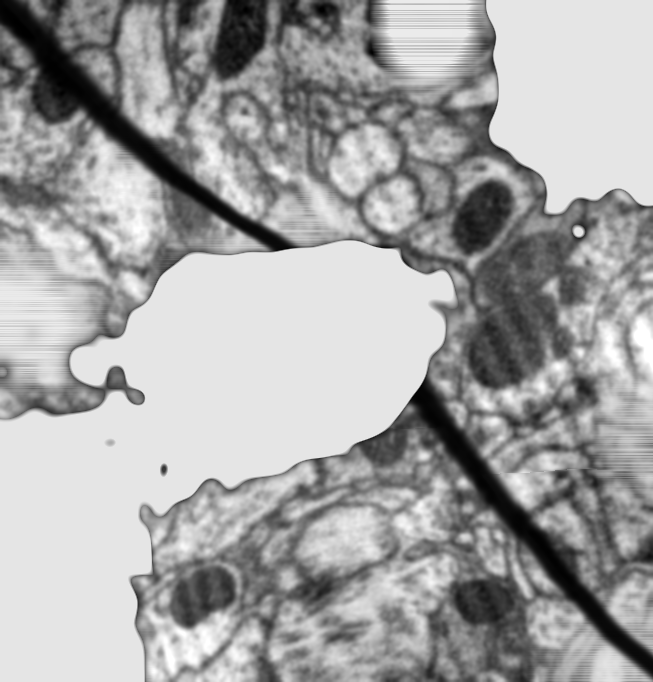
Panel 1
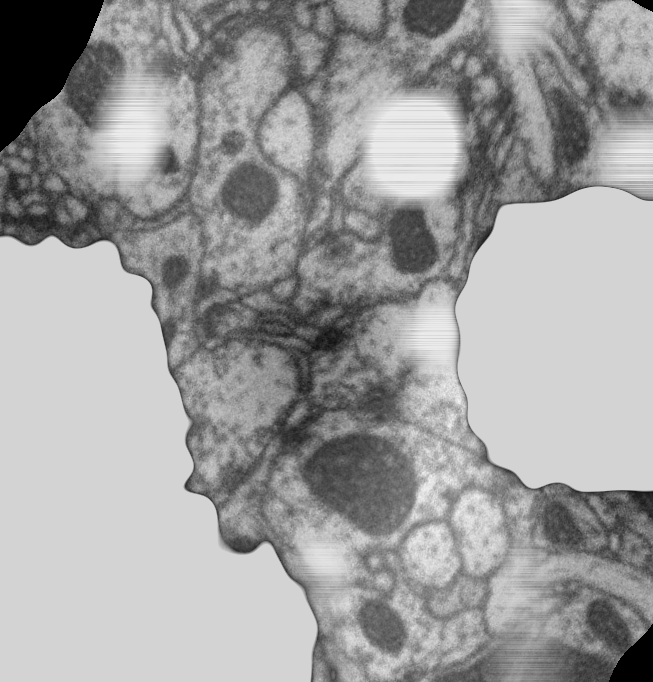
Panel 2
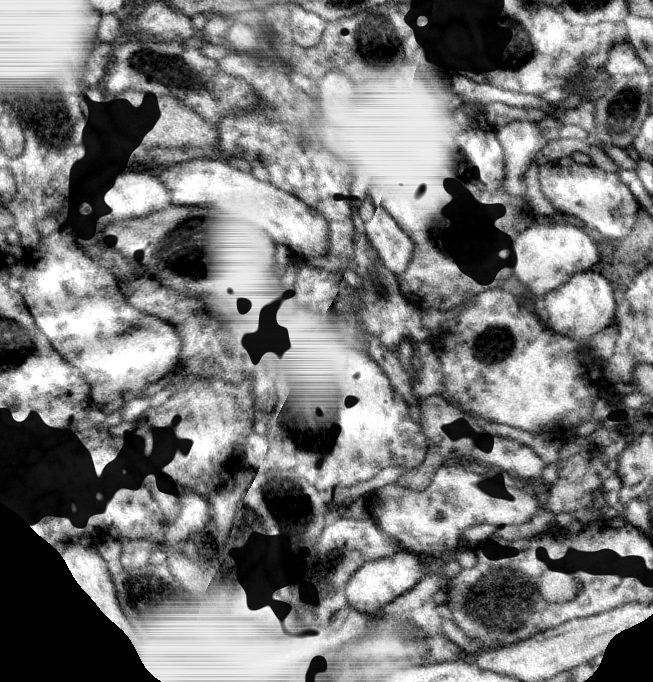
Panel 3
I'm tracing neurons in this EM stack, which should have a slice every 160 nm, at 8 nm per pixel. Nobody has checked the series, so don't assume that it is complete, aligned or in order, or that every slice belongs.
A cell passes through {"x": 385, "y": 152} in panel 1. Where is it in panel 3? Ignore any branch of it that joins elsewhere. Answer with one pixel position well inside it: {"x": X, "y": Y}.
{"x": 550, "y": 250}

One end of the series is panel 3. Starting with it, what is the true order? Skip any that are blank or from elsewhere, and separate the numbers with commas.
3, 2, 1

